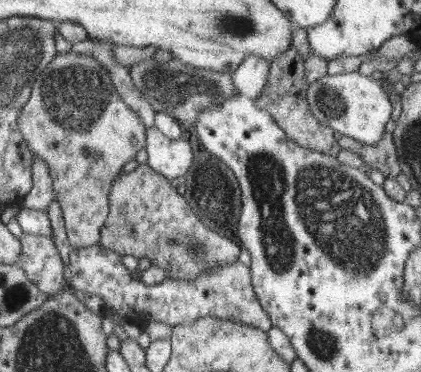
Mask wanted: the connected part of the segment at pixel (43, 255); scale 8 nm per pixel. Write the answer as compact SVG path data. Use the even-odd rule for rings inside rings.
M25 234L21 236L22 255L19 266L25 271L27 277L49 298L61 294L65 287L66 265L58 251L58 246L51 238L36 234Z

